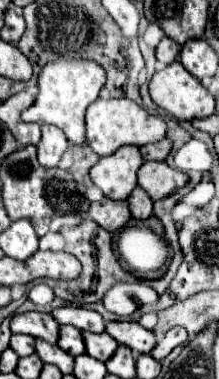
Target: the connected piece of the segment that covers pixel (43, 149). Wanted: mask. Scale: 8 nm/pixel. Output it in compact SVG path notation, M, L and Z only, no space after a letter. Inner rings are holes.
M42 125L42 139L38 143L38 161L42 167L58 167L62 153L68 149L68 139L54 125Z

